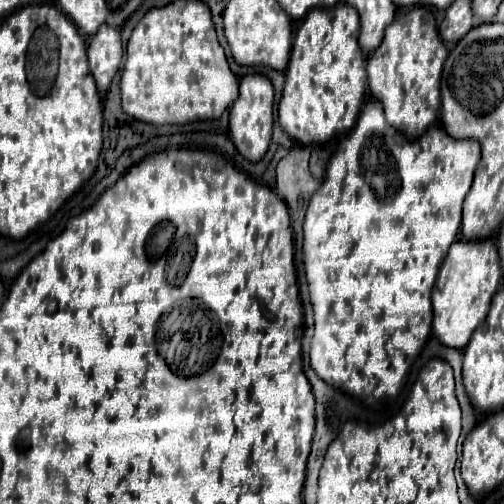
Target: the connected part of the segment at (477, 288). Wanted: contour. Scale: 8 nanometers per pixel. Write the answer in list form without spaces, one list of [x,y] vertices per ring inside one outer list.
[[[491,238],[485,240],[455,240],[449,248],[449,254],[439,270],[435,288],[433,288],[433,334],[451,348],[465,348],[473,330],[485,320],[489,306],[491,306],[491,298],[497,290],[501,282],[501,264],[499,264],[499,254],[497,254],[497,246]]]

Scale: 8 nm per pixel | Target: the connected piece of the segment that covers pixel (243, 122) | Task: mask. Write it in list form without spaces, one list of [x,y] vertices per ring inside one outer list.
[[[265,74],[243,76],[239,84],[239,98],[233,102],[229,110],[229,134],[231,134],[235,148],[247,160],[257,162],[269,148],[271,130],[273,130],[273,84],[271,80]]]

